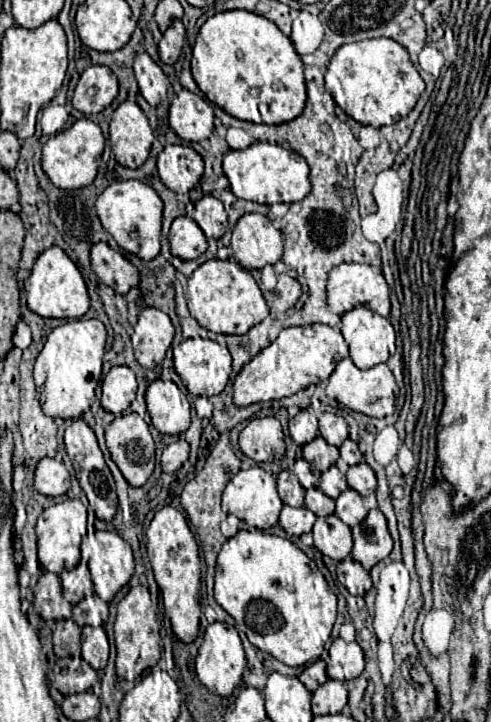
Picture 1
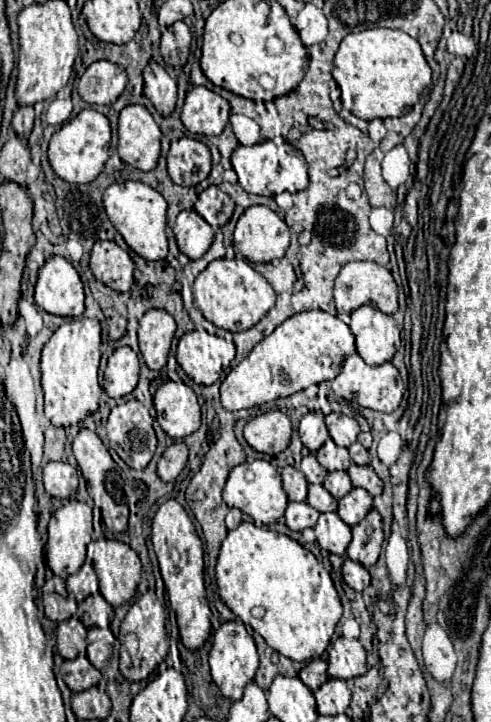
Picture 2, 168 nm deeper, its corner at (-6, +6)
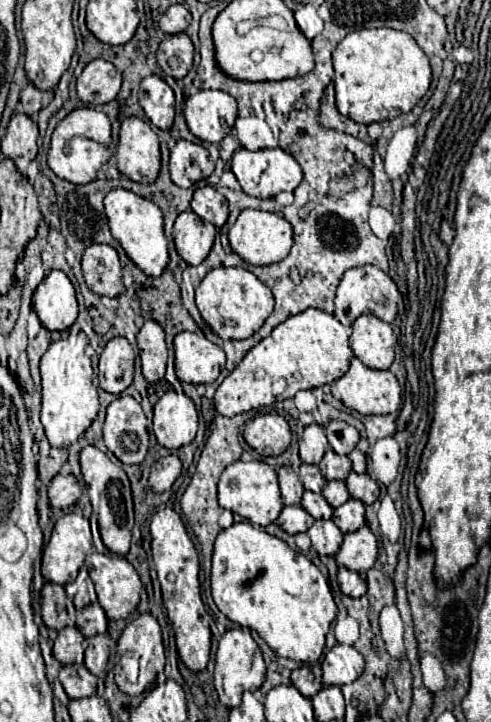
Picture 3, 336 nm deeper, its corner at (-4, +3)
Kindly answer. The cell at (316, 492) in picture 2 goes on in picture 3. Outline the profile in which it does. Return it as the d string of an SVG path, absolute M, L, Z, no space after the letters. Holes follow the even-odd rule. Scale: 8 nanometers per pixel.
M304 492L304 496L302 496L302 500L300 500L300 506L312 516L312 518L324 518L324 520L328 520L328 518L332 518L332 514L334 514L334 508L326 502L326 498L322 496L322 494L316 494L316 492Z

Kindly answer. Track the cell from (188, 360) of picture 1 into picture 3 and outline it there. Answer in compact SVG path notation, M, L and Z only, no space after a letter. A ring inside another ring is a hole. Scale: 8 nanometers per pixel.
M200 330L176 334L174 352L176 376L180 382L190 384L214 382L226 362L224 350L210 342Z

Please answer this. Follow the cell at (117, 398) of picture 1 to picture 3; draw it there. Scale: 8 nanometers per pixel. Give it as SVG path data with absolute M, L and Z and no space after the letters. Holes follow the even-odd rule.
M122 336L112 338L100 354L98 368L100 388L110 394L122 394L134 378L134 350L130 342Z

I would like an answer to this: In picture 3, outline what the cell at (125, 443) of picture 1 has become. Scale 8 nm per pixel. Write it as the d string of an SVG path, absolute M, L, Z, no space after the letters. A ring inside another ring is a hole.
M122 394L120 398L116 398L108 406L108 410L106 410L106 422L104 422L104 442L106 442L108 450L122 464L140 464L146 458L146 452L148 452L146 416L142 412L142 406L130 394Z

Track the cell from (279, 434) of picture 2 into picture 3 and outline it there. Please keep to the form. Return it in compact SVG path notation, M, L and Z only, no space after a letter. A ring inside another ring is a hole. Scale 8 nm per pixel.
M262 414L244 428L244 440L262 456L278 456L290 446L290 426L278 414Z

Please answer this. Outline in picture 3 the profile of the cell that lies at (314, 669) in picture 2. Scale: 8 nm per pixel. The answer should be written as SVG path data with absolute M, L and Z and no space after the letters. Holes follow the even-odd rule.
M310 664L310 666L300 666L296 670L292 670L290 674L292 686L298 688L298 692L306 698L314 696L320 688L322 688L322 670L318 664Z

